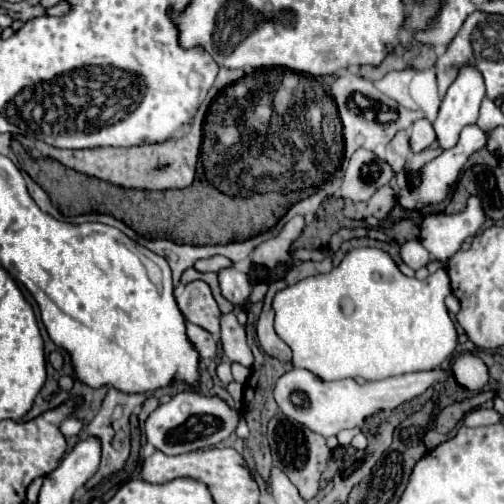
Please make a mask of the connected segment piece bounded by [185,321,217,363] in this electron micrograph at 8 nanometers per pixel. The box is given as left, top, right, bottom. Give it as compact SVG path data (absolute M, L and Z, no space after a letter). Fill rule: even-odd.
M189 321L185 323L185 327L187 327L187 339L189 339L189 341L193 343L193 347L197 349L201 361L207 363L209 359L213 359L213 357L217 355L217 343L213 341L211 333L205 331L205 329L201 329L199 325L189 323Z

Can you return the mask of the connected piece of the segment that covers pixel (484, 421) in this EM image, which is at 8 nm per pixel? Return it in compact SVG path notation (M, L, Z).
M475 409L465 417L467 427L481 427L481 425L491 425L499 421L501 421L501 415L495 409Z

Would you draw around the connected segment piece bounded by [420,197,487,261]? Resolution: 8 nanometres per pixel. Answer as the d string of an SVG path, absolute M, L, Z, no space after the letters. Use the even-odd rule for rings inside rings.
M469 197L461 213L435 213L424 217L420 225L420 240L429 251L430 260L447 261L453 257L467 237L477 235L485 219L485 209L479 197Z

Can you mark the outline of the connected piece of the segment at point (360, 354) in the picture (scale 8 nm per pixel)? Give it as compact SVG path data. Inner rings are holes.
M357 247L351 249L337 267L333 267L329 273L317 273L313 277L305 277L301 281L297 281L297 285L289 285L281 291L277 291L277 295L273 297L273 311L275 311L275 333L291 347L293 351L293 365L295 367L303 367L311 373L315 373L317 377L321 377L323 381L337 381L337 379L355 379L355 377L363 377L365 381L379 381L379 379L387 379L387 377L399 377L405 373L417 373L417 371L429 371L439 367L445 359L449 359L457 347L457 331L455 325L445 309L445 297L451 293L449 281L447 281L447 268L441 267L437 269L433 275L429 275L427 279L419 281L415 277L405 277L399 267L393 263L391 255L385 253L383 249L377 247Z

